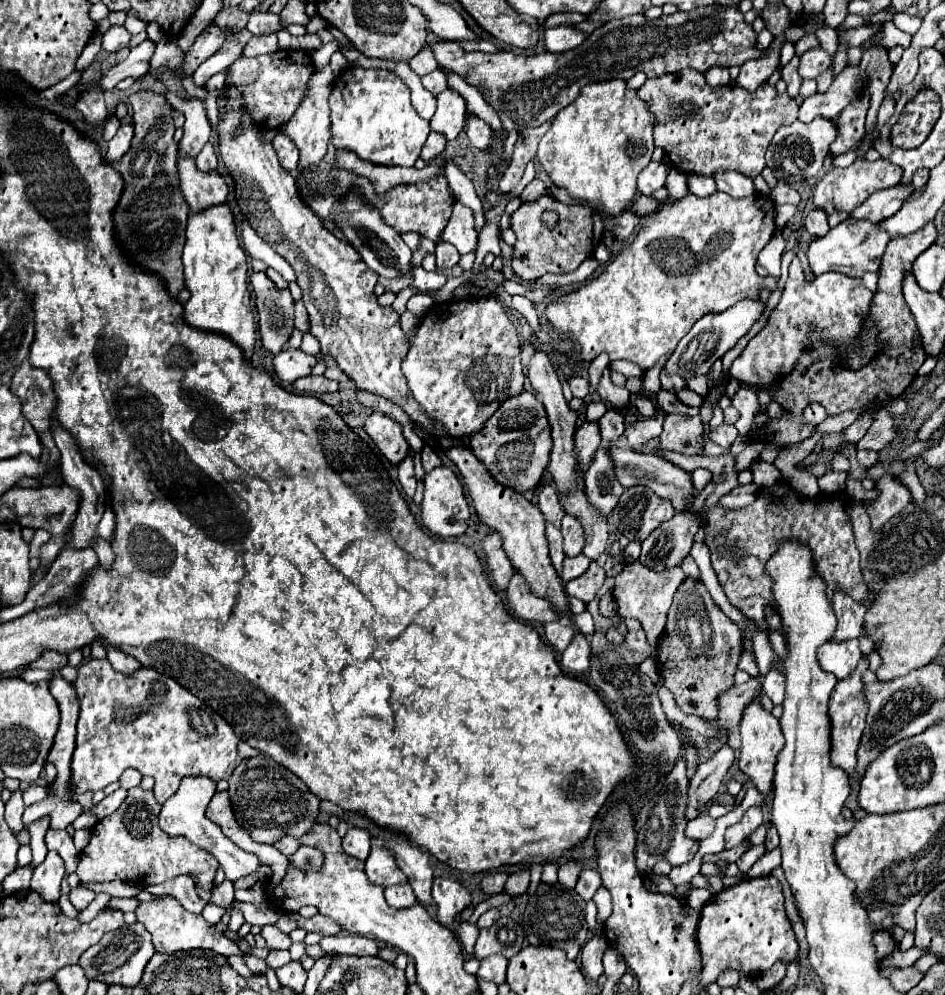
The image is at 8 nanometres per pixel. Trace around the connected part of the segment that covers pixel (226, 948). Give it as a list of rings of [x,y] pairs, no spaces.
[[[163,896],[163,900],[159,902],[141,902],[137,906],[137,920],[145,924],[145,928],[151,932],[153,936],[153,944],[155,944],[155,950],[157,952],[167,952],[167,954],[173,954],[177,950],[193,950],[193,948],[209,948],[213,952],[219,952],[223,956],[241,956],[245,960],[245,964],[249,966],[249,970],[253,974],[263,974],[263,970],[267,968],[265,960],[259,960],[251,954],[245,954],[241,952],[241,948],[229,940],[223,932],[215,932],[211,930],[211,924],[203,920],[201,914],[191,914],[187,912],[173,896]]]

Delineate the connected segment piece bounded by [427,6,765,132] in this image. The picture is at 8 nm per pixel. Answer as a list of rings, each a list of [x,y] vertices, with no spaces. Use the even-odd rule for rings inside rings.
[[[703,6],[691,12],[675,12],[671,16],[663,14],[655,20],[649,20],[643,14],[611,20],[593,30],[581,46],[561,54],[541,52],[527,56],[513,52],[463,52],[459,44],[443,40],[427,46],[435,52],[435,60],[443,68],[451,68],[471,86],[483,90],[487,102],[499,114],[503,130],[509,132],[521,130],[521,124],[541,126],[551,120],[561,108],[569,106],[579,96],[585,84],[615,78],[627,80],[639,70],[643,70],[647,78],[655,78],[687,68],[705,74],[711,66],[743,66],[747,60],[765,56],[765,50],[759,50],[755,42],[755,30],[745,24],[743,14],[735,6],[725,6],[723,10]]]

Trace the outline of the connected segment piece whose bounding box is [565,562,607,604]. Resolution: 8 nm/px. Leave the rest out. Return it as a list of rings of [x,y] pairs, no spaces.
[[[591,562],[591,566],[587,568],[585,574],[581,574],[579,578],[565,584],[565,592],[569,596],[575,596],[575,598],[579,598],[579,600],[583,600],[587,604],[587,602],[593,600],[597,590],[603,586],[605,578],[607,578],[605,570],[601,566],[597,566],[595,562]]]

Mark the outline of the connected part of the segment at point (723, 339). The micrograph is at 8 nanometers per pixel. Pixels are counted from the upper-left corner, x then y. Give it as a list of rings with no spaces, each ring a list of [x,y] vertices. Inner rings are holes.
[[[741,300],[735,306],[727,308],[725,312],[705,314],[701,320],[695,322],[695,326],[687,332],[687,336],[683,336],[679,340],[675,352],[665,362],[663,370],[667,374],[679,374],[685,380],[687,378],[695,378],[695,376],[709,374],[709,370],[715,364],[715,360],[719,360],[727,350],[731,350],[737,344],[737,340],[741,336],[747,334],[747,330],[751,328],[751,324],[761,316],[763,308],[765,308],[765,304],[759,302],[759,300]],[[693,338],[695,338],[695,344],[693,344]]]

